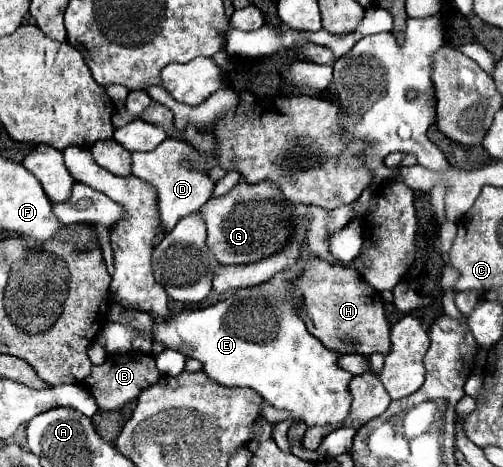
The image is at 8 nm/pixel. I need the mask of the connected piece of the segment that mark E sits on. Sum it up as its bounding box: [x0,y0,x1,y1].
[152,269,354,429]

